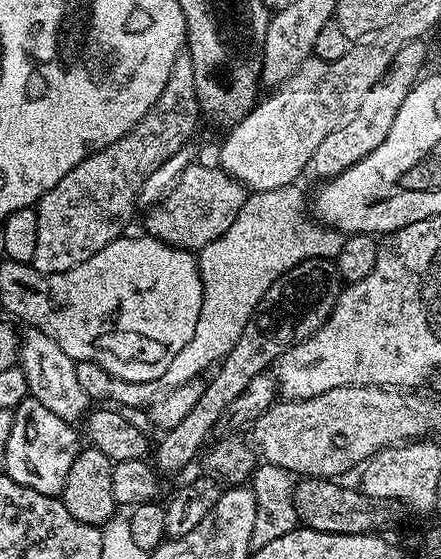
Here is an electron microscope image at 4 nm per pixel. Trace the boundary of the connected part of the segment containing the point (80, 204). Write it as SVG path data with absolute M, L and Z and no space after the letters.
M183 54L176 58L172 66L172 74L152 110L144 114L144 118L131 132L124 134L116 142L112 142L107 148L94 152L84 162L80 162L52 190L48 190L39 198L36 211L38 214L38 225L36 226L36 254L32 261L32 267L37 272L42 272L46 277L52 274L60 274L72 270L72 266L80 266L92 258L92 254L100 254L104 246L108 246L117 240L119 236L127 231L126 223L130 215L136 209L138 192L144 186L144 182L150 174L168 158L179 152L181 148L187 147L191 142L190 135L194 127L200 121L200 109L196 98L196 74L192 70L192 62L189 55Z

